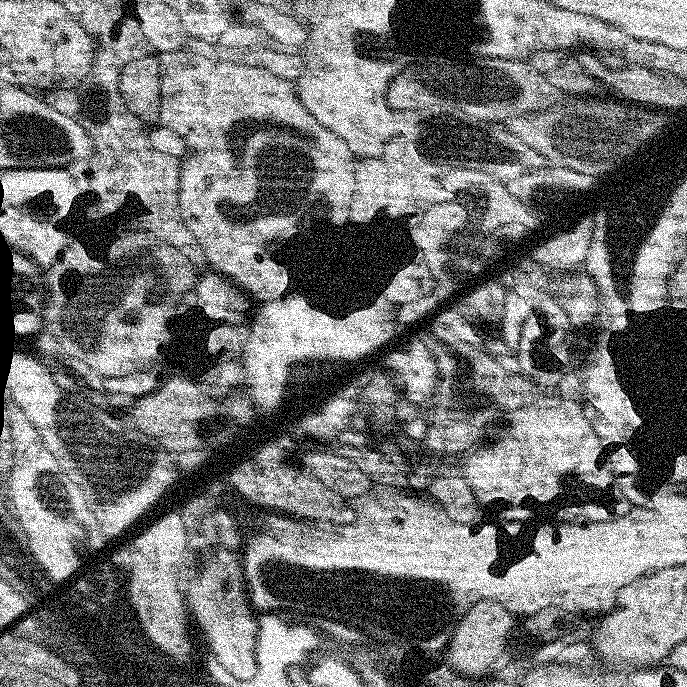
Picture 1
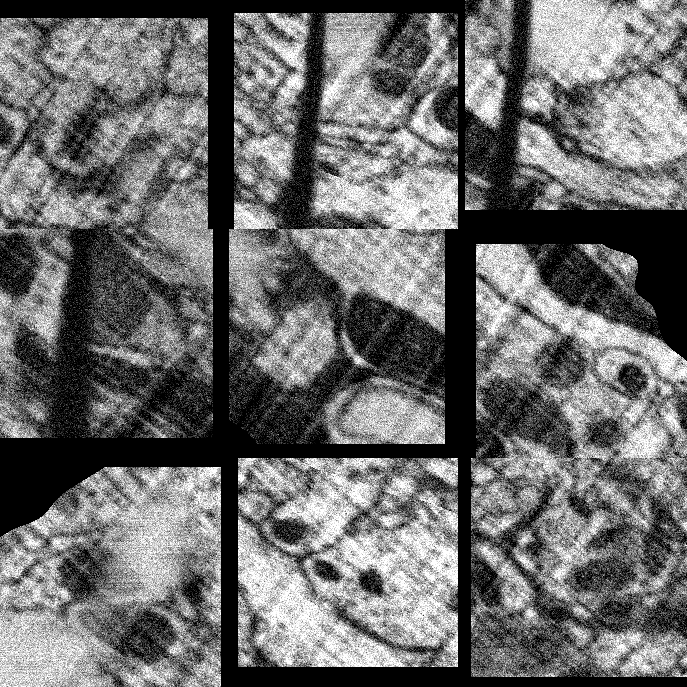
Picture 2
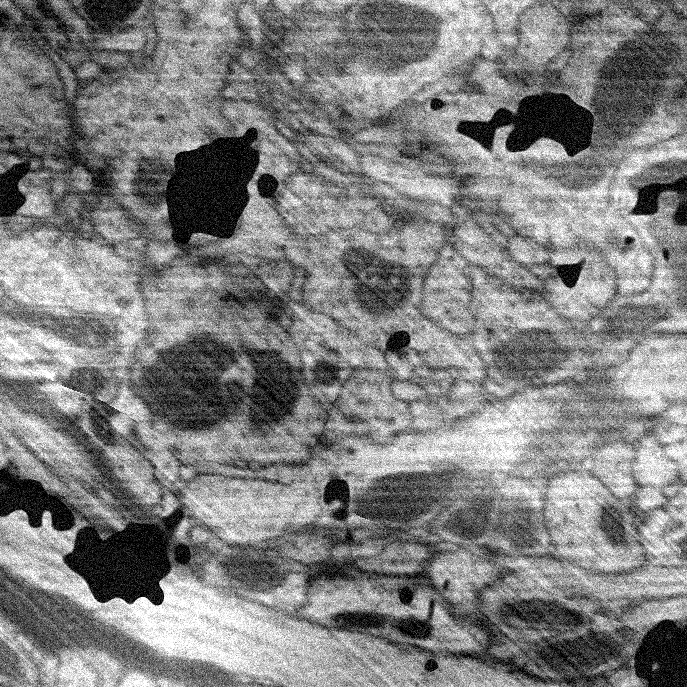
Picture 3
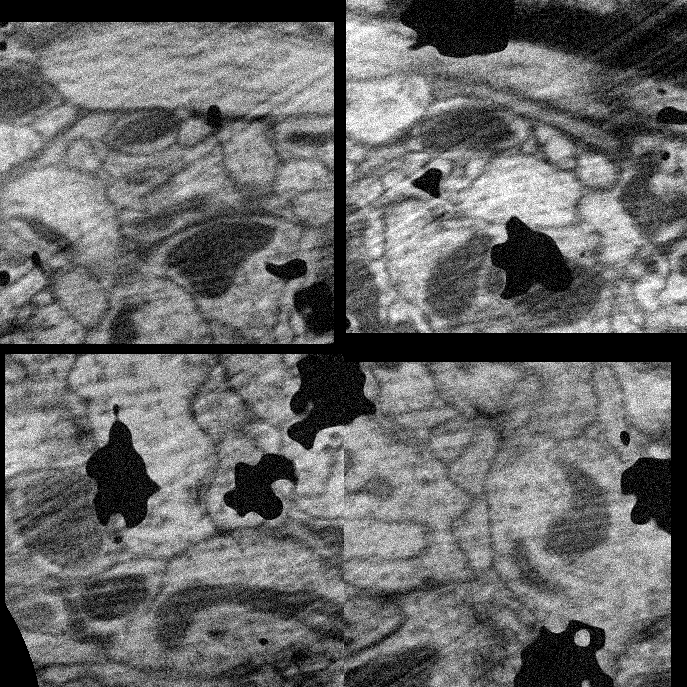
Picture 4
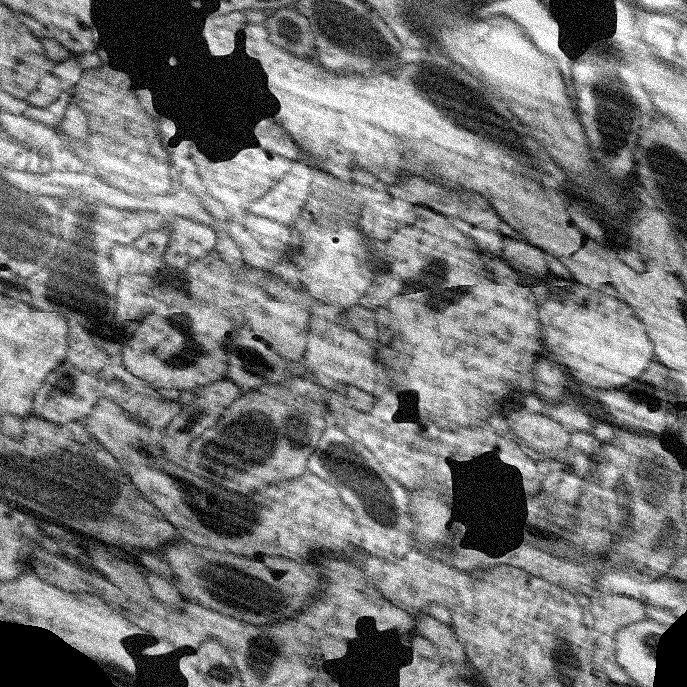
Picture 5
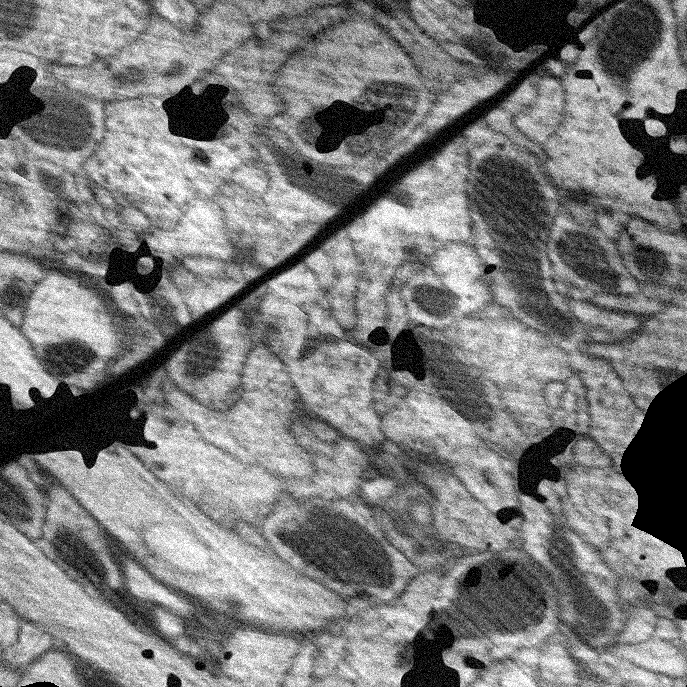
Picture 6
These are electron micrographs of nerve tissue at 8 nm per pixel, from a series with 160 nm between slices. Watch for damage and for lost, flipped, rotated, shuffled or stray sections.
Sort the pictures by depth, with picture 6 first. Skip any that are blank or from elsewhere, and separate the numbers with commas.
6, 5, 2, 1, 4, 3

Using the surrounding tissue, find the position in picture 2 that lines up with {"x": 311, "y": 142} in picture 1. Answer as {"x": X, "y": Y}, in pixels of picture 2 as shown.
{"x": 92, "y": 88}

